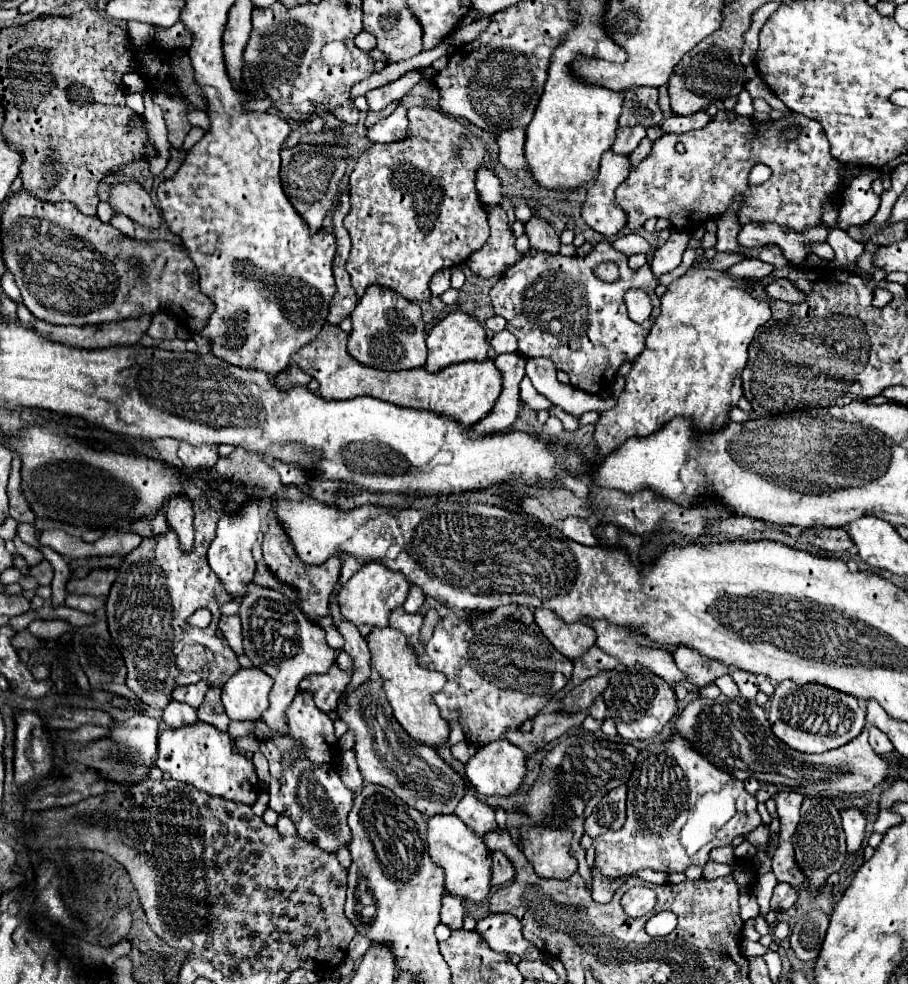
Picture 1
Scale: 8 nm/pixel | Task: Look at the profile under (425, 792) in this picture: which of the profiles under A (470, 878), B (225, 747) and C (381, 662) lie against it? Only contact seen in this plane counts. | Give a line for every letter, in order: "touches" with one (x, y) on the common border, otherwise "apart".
A: touches (441, 814)
B: apart
C: touches (398, 721)

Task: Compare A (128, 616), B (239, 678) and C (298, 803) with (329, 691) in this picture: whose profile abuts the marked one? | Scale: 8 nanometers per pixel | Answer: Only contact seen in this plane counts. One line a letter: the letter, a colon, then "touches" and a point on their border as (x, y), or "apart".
A: apart
B: apart
C: apart

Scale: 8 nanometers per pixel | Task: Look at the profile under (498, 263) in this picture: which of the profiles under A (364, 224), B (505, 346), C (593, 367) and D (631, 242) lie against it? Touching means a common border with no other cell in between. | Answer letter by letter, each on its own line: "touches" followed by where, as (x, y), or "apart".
A: touches (486, 238)
B: apart
C: touches (512, 265)
D: apart

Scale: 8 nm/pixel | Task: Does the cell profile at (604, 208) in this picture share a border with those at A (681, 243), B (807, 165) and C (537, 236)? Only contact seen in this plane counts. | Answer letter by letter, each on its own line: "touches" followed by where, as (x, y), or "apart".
A: apart
B: touches (615, 197)
C: apart

